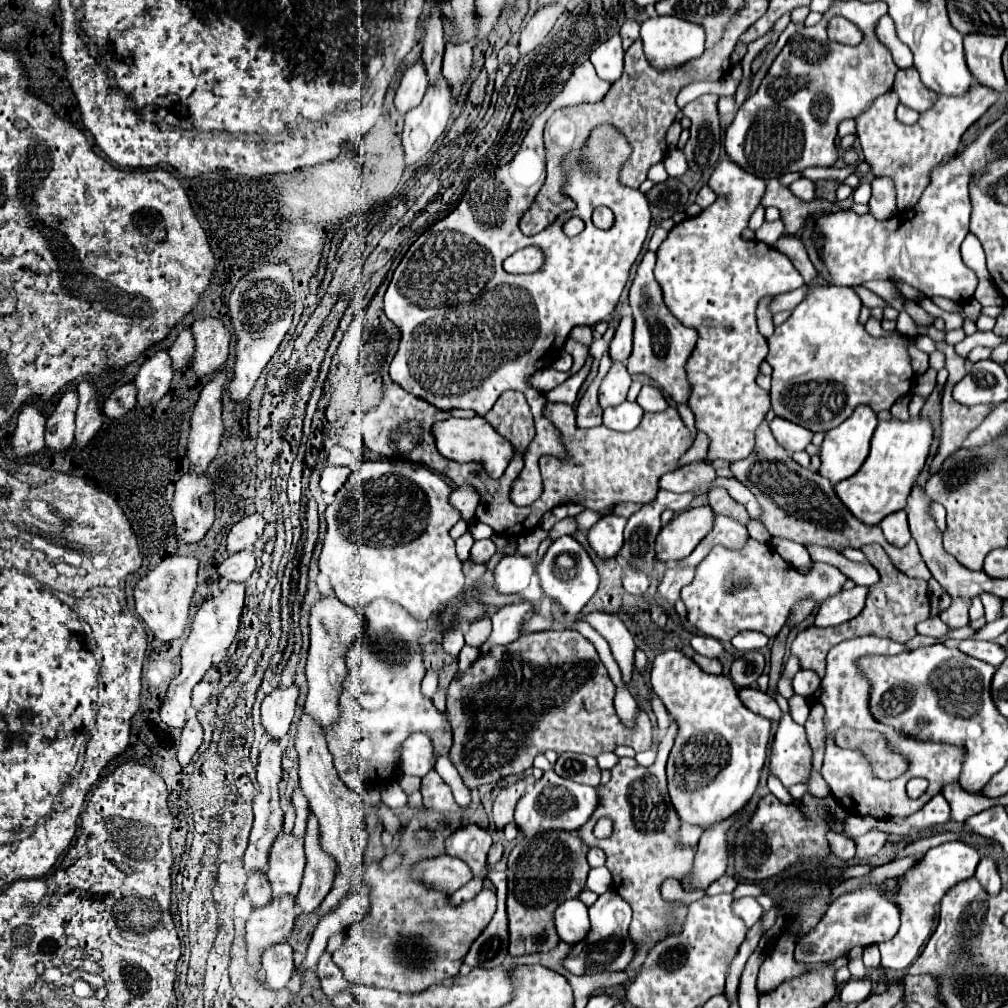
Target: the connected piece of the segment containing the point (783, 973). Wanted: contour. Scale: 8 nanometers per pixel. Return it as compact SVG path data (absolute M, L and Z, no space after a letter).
M786 932L782 938L778 938L776 950L764 960L758 974L758 992L774 990L780 982L804 974L810 968L822 968L827 962L814 964L798 964L794 960L794 934Z

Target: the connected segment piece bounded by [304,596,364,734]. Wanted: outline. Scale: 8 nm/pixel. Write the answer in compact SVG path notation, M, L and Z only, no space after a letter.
M324 598L320 600L312 612L310 612L310 652L308 652L308 664L306 664L306 676L308 676L308 698L306 698L306 708L316 722L320 722L320 730L324 734L328 732L330 726L336 724L336 718L340 718L340 686L344 684L344 678L348 674L344 654L348 652L348 646L356 642L356 638L364 630L364 620L360 614L346 606L340 604L336 598Z

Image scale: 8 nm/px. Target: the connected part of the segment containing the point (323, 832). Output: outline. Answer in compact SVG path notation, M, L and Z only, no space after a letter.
M302 714L300 724L298 724L298 734L296 734L296 750L300 756L300 788L304 796L310 802L310 808L314 816L320 822L320 842L322 848L338 862L338 872L348 874L354 868L362 868L362 858L366 852L366 842L368 842L368 832L366 832L366 818L364 818L364 802L360 796L344 786L340 782L334 764L332 764L332 754L328 752L326 740L322 732L314 726L312 718Z

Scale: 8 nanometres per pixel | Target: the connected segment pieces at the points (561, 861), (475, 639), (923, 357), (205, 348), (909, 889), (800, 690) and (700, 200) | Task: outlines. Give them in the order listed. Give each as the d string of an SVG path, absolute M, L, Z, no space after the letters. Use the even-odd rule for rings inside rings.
M548 830L536 838L522 838L508 856L508 920L510 920L510 956L528 956L556 948L560 936L554 926L554 912L560 902L578 898L586 890L588 878L588 846L578 838L578 832ZM546 932L546 942L536 944L536 936Z
M484 616L484 618L476 620L476 622L472 622L468 626L468 630L464 632L466 644L470 644L470 646L482 646L490 638L490 632L492 632L490 616Z
M909 346L908 348L911 360L912 368L916 375L923 374L929 368L929 356L928 354L920 351L915 346Z
M200 318L192 324L192 332L196 338L196 352L194 352L194 372L198 378L212 376L222 368L228 358L228 344L230 332L220 318Z
M946 842L946 844L936 846L936 848L930 848L924 854L924 858L904 874L906 880L896 894L896 904L900 906L902 926L892 940L880 942L880 954L882 954L882 966L884 968L906 970L918 958L922 946L926 944L926 940L932 934L934 920L936 920L936 908L938 908L940 898L956 882L966 880L976 872L980 856L982 854L966 842Z
M800 670L794 676L794 692L800 696L812 696L820 686L820 678L812 670Z
M702 186L702 190L698 192L698 198L696 198L696 204L700 208L708 208L714 202L714 198L716 198L716 194L708 186Z

